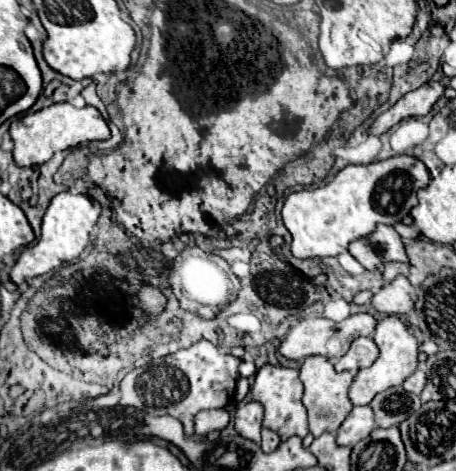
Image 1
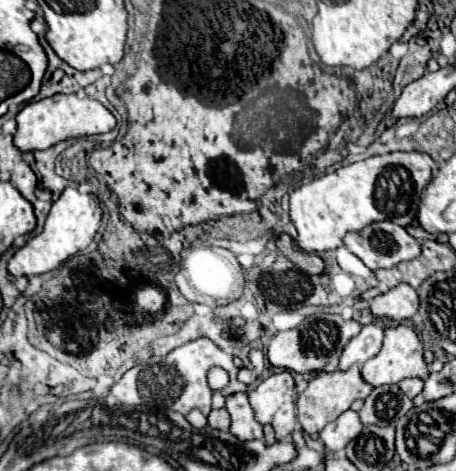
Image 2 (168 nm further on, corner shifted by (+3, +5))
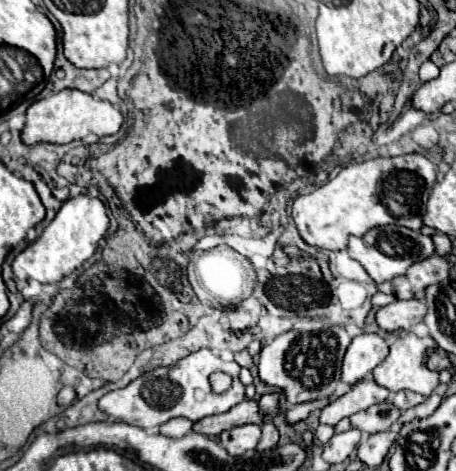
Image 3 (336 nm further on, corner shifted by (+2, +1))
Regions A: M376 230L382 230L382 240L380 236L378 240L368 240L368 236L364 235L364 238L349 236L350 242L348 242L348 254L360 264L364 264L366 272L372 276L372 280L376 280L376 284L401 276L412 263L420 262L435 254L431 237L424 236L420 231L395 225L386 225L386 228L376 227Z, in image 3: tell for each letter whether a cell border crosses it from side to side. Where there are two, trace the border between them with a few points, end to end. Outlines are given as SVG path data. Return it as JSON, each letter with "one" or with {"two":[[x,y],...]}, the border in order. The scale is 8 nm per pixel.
{"A":"one"}

